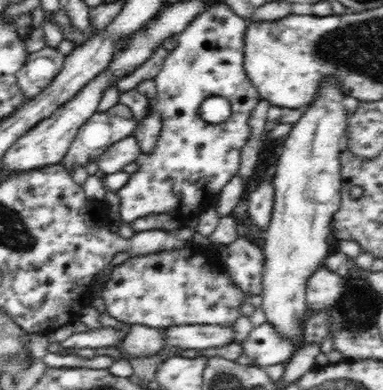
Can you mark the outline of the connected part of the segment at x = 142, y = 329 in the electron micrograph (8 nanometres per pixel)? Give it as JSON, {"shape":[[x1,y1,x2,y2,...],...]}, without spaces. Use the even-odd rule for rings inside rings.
{"shape":[[130,325,130,332,118,342,121,353,130,356,152,356,162,350,165,344,163,329,153,329,142,325]]}

